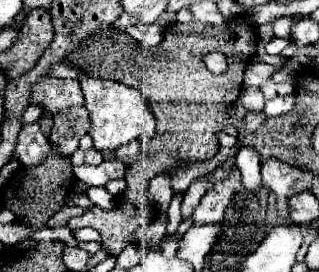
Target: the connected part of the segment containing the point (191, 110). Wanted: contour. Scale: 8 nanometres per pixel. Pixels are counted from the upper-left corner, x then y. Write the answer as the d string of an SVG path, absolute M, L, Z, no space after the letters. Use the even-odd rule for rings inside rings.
M236 16L224 24L224 28L216 28L204 22L188 22L188 24L170 24L164 28L162 42L154 48L146 48L138 44L128 32L108 26L90 34L86 40L72 50L66 60L72 68L78 68L90 78L116 80L120 84L128 84L140 88L146 102L156 118L156 134L146 144L148 154L138 160L134 166L126 170L126 192L118 196L114 210L106 212L102 208L86 210L82 216L76 216L68 222L70 230L80 228L96 228L102 236L102 244L110 254L118 256L128 244L130 236L136 228L150 224L154 217L154 208L146 196L148 184L154 176L166 172L172 174L182 162L188 160L210 160L216 156L218 132L226 124L234 124L240 134L244 134L244 120L236 120L230 116L232 104L238 100L238 92L242 88L242 76L246 62L250 62L250 50L256 48L258 36L256 26L246 16ZM218 51L228 56L228 70L222 74L212 74L204 66L204 57L210 52Z

